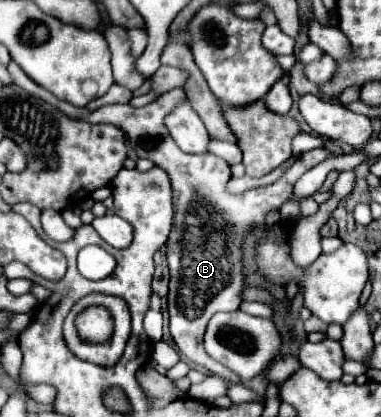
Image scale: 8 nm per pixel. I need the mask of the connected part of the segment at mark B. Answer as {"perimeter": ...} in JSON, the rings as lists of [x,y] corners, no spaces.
{"perimeter":[[[173,88],[161,94],[155,102],[133,108],[129,104],[113,104],[103,106],[95,112],[87,112],[85,108],[75,108],[69,104],[69,116],[89,120],[91,124],[115,124],[127,132],[133,150],[139,158],[153,160],[159,168],[169,174],[173,188],[173,228],[167,240],[167,264],[171,272],[169,280],[169,320],[171,320],[171,336],[191,362],[203,366],[225,378],[227,382],[239,384],[241,378],[221,366],[221,362],[213,360],[203,348],[203,334],[207,322],[217,312],[235,312],[243,302],[243,292],[249,286],[247,276],[243,272],[243,242],[247,232],[255,228],[267,228],[265,218],[271,212],[279,212],[279,208],[293,196],[293,184],[323,160],[335,158],[327,148],[311,150],[297,156],[295,164],[271,186],[253,188],[243,194],[231,194],[227,190],[227,182],[231,180],[229,164],[215,154],[185,154],[175,140],[171,138],[165,116],[185,100],[183,88]]]}

